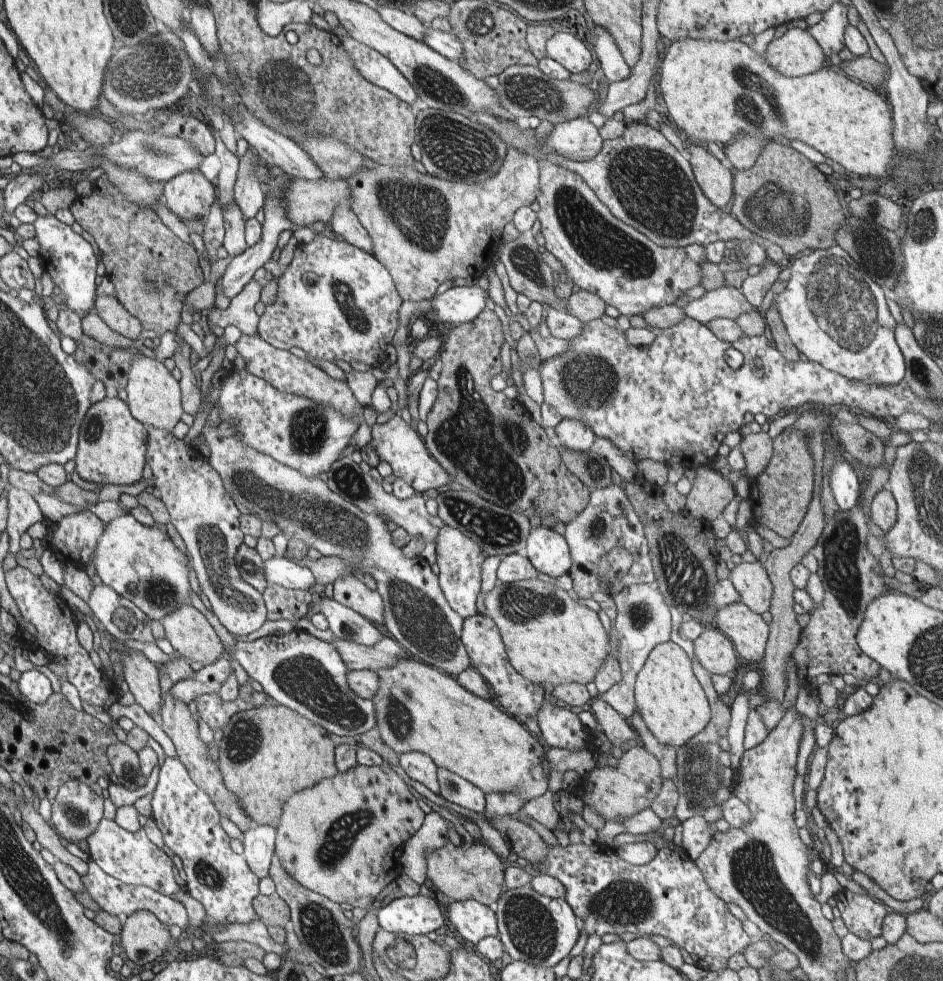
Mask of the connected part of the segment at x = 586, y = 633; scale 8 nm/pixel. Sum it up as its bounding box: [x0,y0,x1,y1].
[484,580,610,686]

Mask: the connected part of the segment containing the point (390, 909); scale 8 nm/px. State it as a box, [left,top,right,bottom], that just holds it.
[377,895,444,935]

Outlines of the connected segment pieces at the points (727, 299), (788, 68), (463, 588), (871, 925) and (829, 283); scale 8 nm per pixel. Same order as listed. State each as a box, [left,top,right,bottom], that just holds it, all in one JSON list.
[[682,287,755,325],[763,28,829,77],[436,526,489,620],[835,890,890,942],[773,245,906,386]]

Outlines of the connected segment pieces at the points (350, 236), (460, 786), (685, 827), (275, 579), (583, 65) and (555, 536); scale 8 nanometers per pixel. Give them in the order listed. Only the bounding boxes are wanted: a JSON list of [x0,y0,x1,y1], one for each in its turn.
[[329,207,372,254],[437,768,485,813],[682,815,716,861],[263,556,316,591],[546,32,594,73],[524,525,572,577]]

